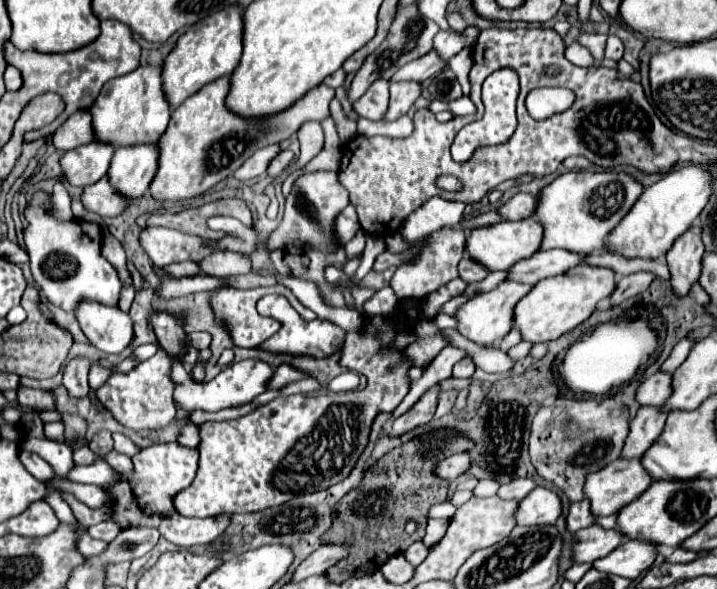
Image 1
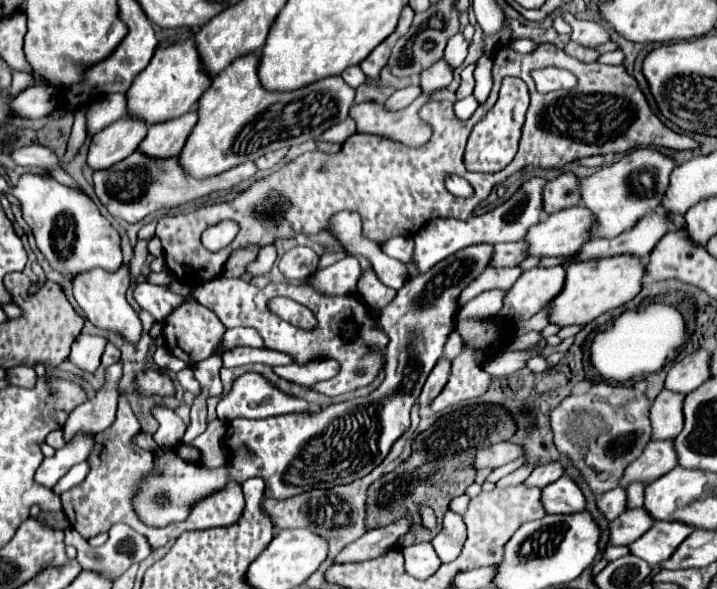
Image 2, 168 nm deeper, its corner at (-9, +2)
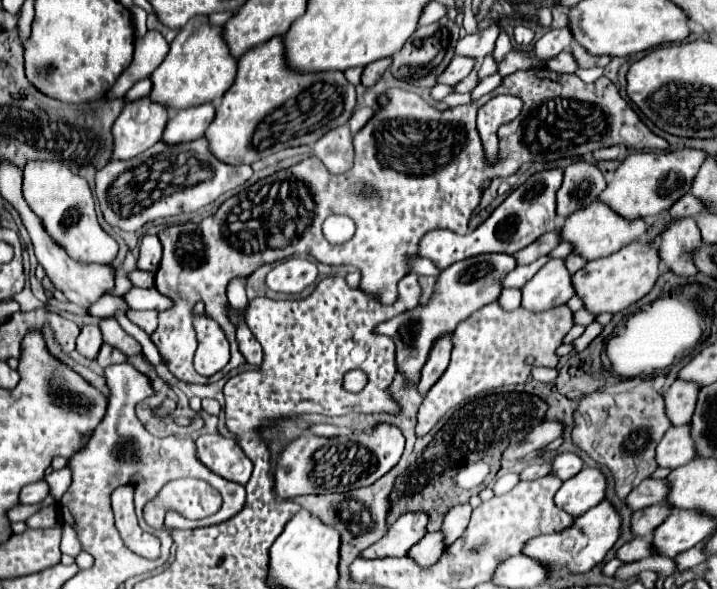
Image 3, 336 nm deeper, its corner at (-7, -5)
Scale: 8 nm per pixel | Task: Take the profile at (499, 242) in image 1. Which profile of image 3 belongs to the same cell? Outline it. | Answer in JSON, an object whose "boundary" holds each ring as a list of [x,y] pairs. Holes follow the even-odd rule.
{"boundary":[[[593,201],[591,205],[575,211],[569,215],[569,219],[565,221],[563,229],[561,229],[561,239],[563,241],[571,241],[575,245],[575,253],[583,255],[587,261],[591,259],[599,259],[599,257],[607,257],[613,251],[619,251],[621,247],[625,247],[627,243],[633,243],[637,239],[641,239],[647,231],[649,231],[651,223],[647,223],[647,219],[625,219],[619,213],[611,211],[609,205],[605,205],[603,201]]]}

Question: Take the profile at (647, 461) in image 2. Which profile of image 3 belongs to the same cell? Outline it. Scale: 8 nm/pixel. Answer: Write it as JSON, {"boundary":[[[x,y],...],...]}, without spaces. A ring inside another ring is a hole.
{"boundary":[[[691,423],[681,427],[671,427],[661,443],[657,445],[657,463],[659,467],[681,467],[695,459],[695,443],[691,437]]]}

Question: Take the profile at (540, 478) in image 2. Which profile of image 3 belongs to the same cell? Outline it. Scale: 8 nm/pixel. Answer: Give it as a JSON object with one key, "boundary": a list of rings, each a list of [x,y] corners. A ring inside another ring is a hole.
{"boundary":[[[561,453],[553,461],[553,475],[559,475],[559,479],[571,479],[585,467],[583,459],[577,453]]]}

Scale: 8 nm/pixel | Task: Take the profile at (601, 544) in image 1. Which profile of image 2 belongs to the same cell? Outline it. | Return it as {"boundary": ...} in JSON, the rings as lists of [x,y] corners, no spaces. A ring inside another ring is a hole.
{"boundary":[[[645,508],[639,510],[625,510],[617,520],[609,524],[609,544],[611,546],[629,546],[633,544],[643,532],[651,528],[653,520],[645,516]]]}

